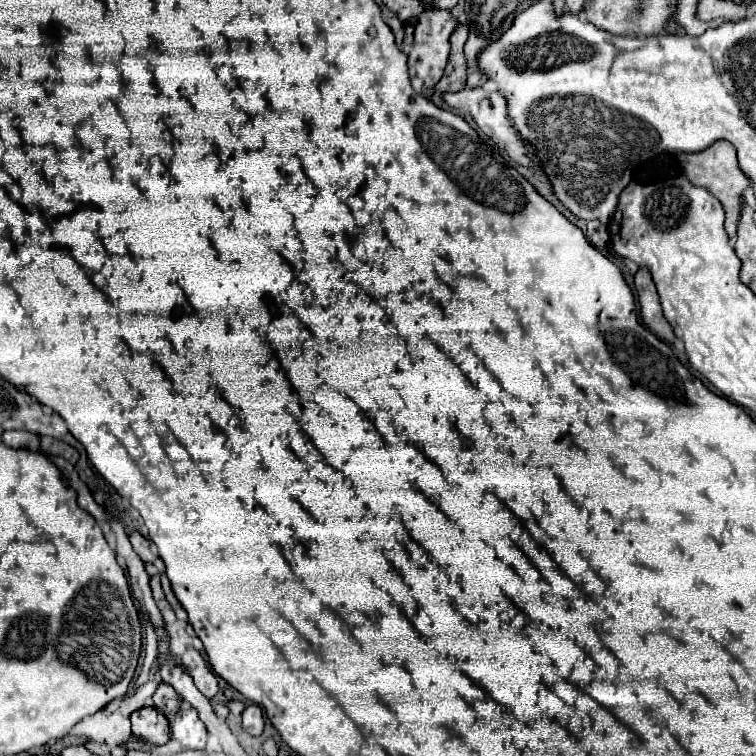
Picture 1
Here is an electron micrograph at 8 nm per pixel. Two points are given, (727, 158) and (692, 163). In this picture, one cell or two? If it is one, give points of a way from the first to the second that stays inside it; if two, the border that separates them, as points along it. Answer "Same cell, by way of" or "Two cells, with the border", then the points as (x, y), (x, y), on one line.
Same cell, by way of (708, 161)

